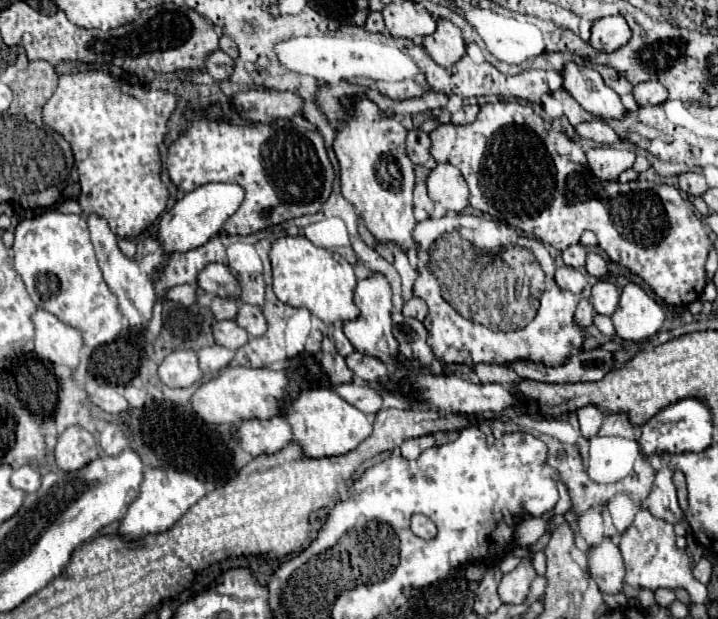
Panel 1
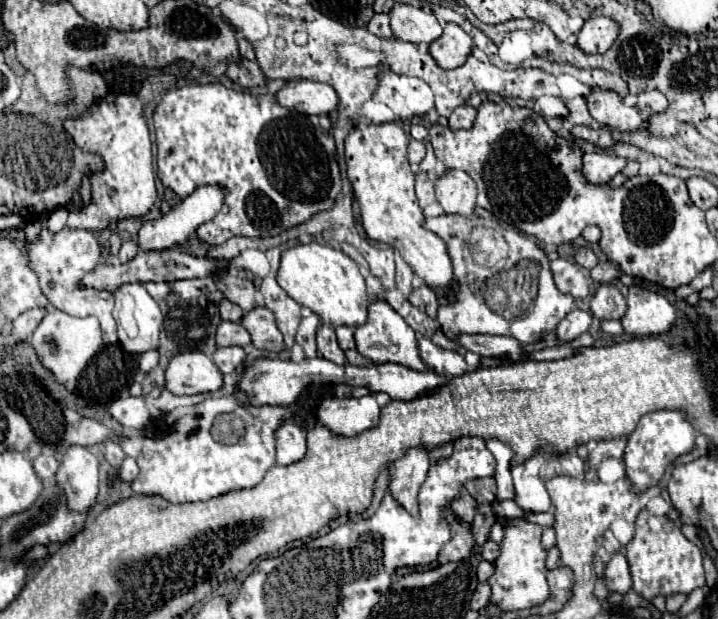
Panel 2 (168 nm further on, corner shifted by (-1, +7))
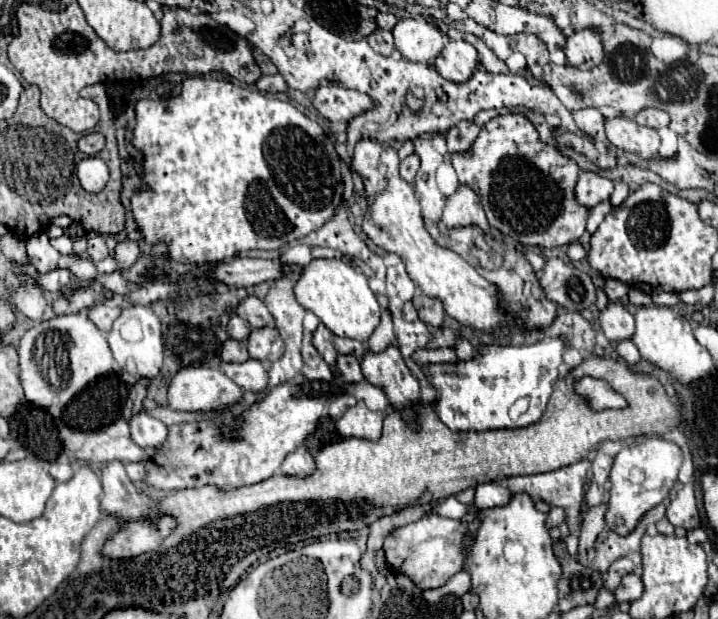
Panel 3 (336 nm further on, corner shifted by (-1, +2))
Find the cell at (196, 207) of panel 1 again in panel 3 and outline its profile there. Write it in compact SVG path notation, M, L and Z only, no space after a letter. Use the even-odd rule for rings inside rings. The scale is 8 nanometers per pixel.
M129 239L117 243L117 247L115 247L115 261L117 261L119 269L129 269L137 259L139 259L137 243L133 243Z

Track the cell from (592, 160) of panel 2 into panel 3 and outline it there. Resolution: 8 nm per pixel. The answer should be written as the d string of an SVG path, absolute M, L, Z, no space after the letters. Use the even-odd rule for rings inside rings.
M583 171L579 175L577 187L575 187L575 197L579 205L591 209L597 203L607 201L611 193L613 193L613 181L603 179L601 175L591 173L591 171Z

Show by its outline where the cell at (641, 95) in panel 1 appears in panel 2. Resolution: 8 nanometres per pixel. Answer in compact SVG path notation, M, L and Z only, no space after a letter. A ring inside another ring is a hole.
M647 90L637 96L637 108L639 112L643 112L643 116L665 112L667 104L669 104L667 98L659 90Z

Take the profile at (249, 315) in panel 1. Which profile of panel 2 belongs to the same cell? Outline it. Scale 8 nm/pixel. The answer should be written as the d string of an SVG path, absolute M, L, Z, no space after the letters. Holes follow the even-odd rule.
M255 306L253 310L245 312L241 318L241 324L251 334L253 346L259 350L283 350L283 336L275 326L275 316L265 306Z

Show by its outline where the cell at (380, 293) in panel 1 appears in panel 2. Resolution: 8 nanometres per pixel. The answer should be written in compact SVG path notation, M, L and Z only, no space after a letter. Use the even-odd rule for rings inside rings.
M375 298L369 302L369 316L363 326L355 328L355 342L357 350L373 360L373 364L385 364L385 362L397 362L407 368L415 370L427 370L427 364L419 356L419 342L417 334L405 324L405 320L391 308L391 304L383 298Z

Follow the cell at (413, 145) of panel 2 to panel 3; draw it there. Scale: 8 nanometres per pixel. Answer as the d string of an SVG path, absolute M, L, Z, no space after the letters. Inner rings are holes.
M409 155L405 161L401 161L401 177L413 185L413 179L415 179L415 173L419 169L419 157L417 155Z

